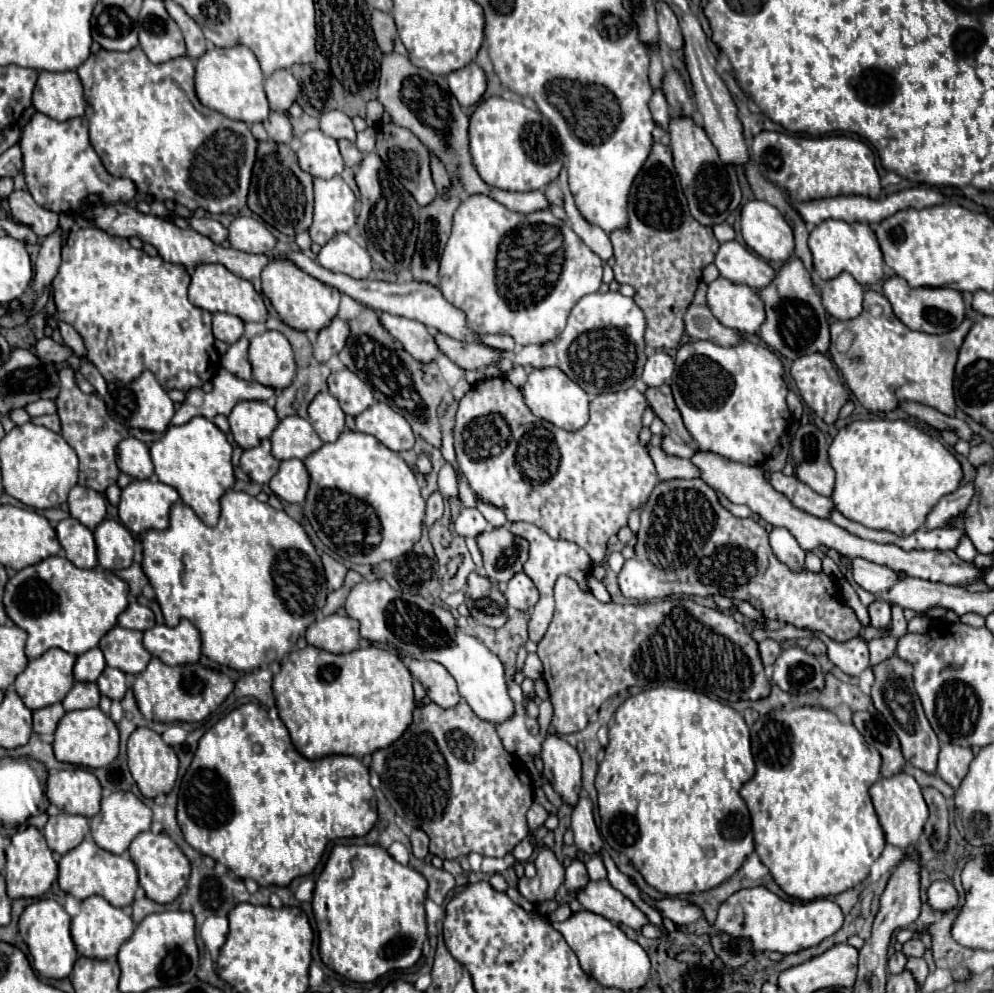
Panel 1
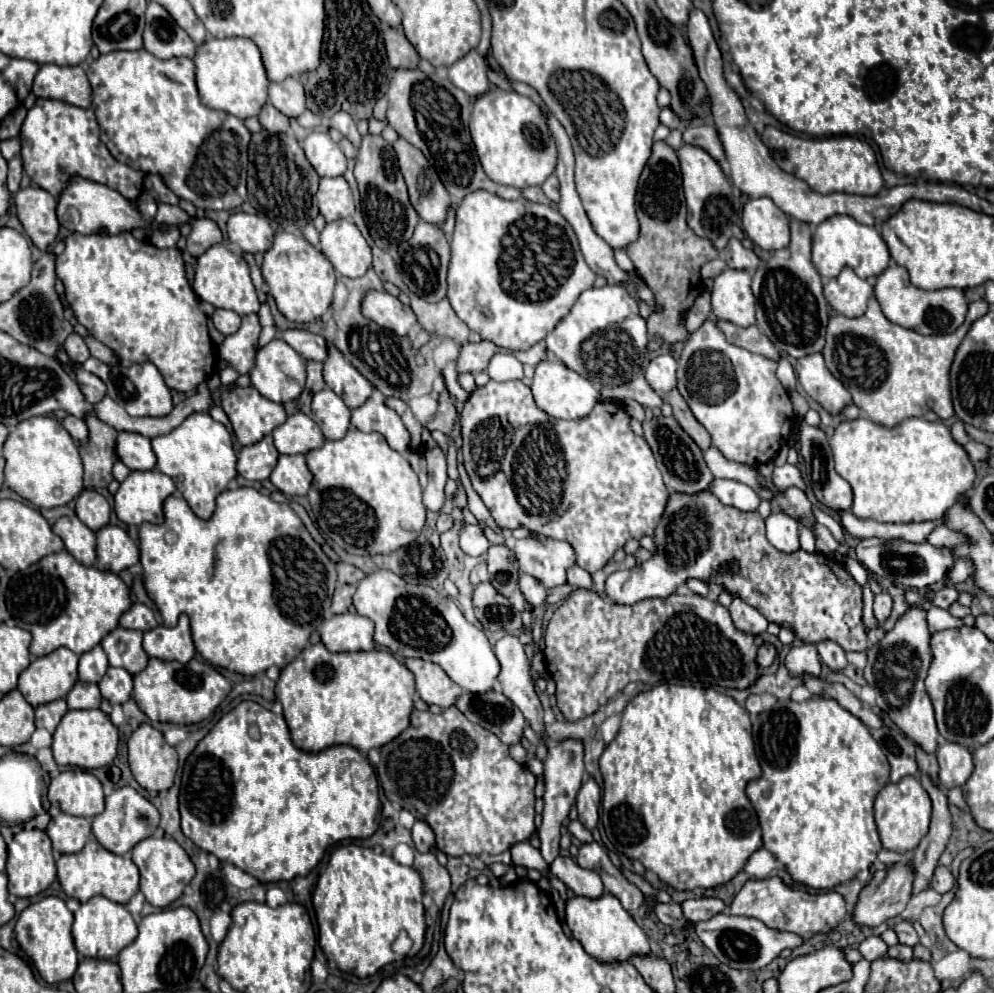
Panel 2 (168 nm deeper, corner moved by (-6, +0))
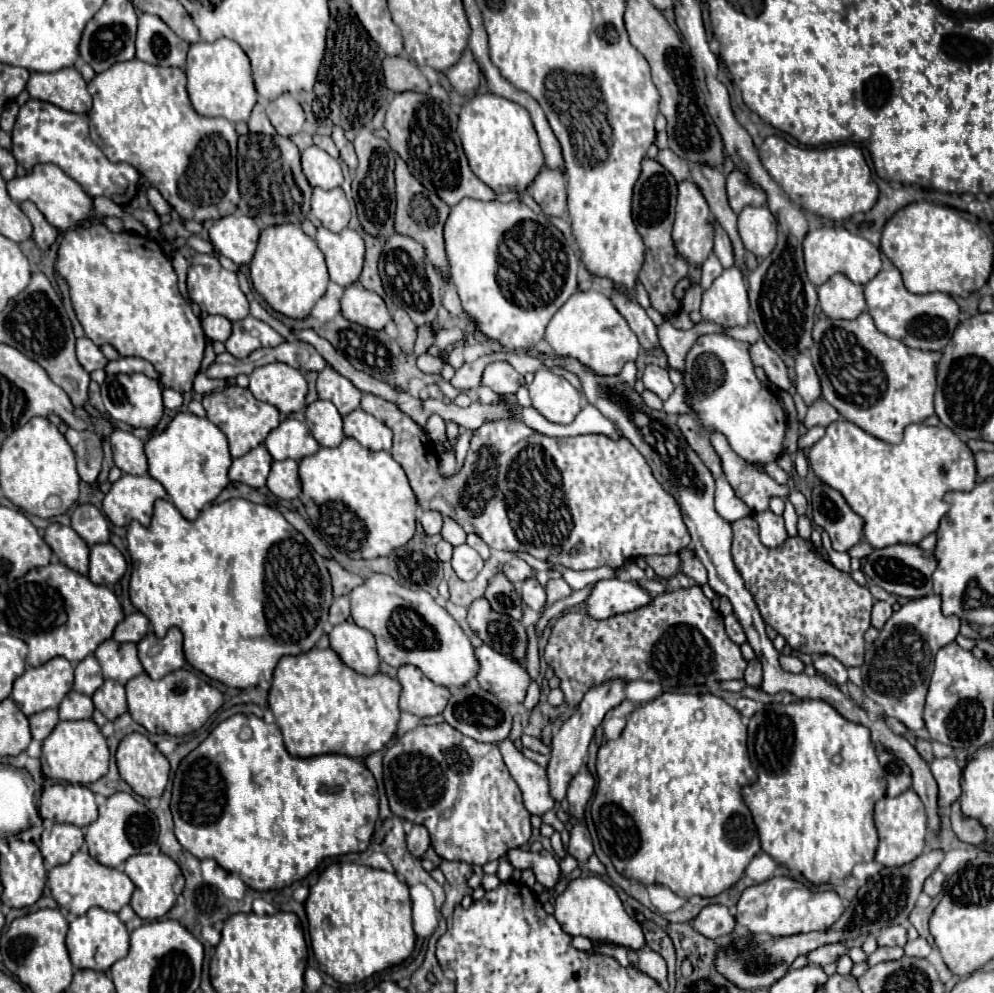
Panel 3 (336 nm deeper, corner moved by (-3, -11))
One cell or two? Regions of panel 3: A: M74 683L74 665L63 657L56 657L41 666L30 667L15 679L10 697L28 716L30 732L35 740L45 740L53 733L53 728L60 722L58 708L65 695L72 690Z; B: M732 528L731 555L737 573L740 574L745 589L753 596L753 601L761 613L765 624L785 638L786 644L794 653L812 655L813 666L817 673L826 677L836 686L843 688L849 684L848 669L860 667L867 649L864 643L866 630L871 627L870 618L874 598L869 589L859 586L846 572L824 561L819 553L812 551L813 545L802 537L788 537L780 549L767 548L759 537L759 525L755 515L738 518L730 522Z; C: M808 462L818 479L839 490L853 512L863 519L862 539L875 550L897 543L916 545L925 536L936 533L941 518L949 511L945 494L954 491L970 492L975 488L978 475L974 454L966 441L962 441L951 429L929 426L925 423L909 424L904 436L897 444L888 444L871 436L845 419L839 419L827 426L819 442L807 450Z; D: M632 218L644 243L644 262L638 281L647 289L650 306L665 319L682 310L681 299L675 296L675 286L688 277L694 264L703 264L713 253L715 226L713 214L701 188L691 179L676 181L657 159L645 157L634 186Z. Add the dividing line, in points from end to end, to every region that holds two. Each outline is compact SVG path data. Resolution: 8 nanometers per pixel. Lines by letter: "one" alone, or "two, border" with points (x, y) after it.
A: two, border (57, 709), (43, 709), (28, 716)
B: two, border (812, 655), (818, 653), (833, 655), (847, 669)
C: one
D: two, border (678, 181), (671, 237), (676, 250), (691, 265)

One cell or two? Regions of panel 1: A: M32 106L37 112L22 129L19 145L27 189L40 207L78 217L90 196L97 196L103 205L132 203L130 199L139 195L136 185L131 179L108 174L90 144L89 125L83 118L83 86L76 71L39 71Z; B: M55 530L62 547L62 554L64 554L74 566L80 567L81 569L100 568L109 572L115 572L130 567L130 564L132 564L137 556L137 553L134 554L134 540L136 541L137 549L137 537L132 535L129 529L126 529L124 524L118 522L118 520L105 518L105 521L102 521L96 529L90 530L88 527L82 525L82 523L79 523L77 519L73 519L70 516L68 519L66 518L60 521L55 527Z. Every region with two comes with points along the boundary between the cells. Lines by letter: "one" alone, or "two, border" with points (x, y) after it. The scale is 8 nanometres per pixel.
A: two, border (37, 112), (42, 112), (55, 120), (61, 121), (75, 116), (82, 117)
B: two, border (93, 530), (92, 534), (99, 567)

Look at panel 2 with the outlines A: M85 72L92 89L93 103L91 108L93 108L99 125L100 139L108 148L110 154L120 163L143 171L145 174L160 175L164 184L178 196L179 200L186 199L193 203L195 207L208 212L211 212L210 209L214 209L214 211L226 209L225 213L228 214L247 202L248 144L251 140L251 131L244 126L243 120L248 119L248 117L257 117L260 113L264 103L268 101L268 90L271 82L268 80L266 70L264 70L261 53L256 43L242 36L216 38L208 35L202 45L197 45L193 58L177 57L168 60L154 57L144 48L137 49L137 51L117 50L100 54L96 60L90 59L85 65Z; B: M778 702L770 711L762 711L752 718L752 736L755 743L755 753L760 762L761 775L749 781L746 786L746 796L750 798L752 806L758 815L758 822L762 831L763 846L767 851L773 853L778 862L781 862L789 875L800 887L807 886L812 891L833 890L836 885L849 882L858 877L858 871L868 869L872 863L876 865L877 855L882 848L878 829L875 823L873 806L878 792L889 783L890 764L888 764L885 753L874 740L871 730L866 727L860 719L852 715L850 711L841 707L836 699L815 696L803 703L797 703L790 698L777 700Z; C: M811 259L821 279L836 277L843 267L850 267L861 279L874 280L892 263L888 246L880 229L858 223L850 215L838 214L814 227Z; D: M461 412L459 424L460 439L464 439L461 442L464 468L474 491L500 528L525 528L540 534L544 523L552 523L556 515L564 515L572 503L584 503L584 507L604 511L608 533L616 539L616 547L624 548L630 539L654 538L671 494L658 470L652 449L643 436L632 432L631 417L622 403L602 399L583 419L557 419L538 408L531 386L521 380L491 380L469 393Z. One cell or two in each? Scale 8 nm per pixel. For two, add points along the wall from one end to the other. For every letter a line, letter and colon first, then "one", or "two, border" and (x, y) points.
A: two, border (193, 58), (194, 80), (199, 99), (211, 108), (225, 110), (242, 120)
B: one
C: one
D: one

